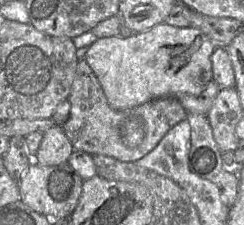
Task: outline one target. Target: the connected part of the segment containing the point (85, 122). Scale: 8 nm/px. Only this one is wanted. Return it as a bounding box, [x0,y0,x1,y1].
[62,58,188,162]

